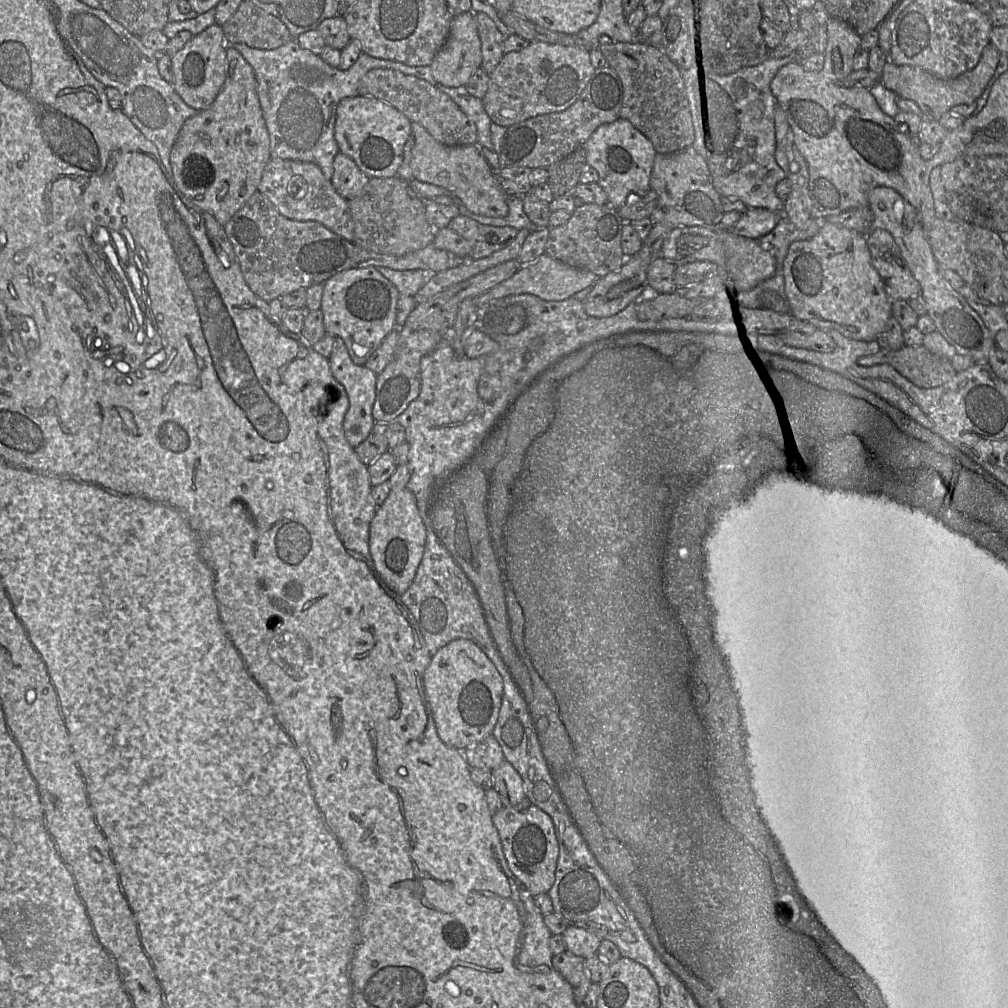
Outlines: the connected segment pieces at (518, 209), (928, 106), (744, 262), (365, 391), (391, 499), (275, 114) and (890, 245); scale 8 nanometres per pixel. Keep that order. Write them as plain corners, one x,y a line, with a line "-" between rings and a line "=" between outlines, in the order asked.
508,196
506,203
509,207
508,215
505,217
487,217
470,212
463,204
458,202
459,215
467,216
477,222
490,226
510,226
517,230
529,229
533,231
536,227
530,221
524,211
521,196
=
989,43
983,49
979,62
973,69
950,80
939,79
920,67
896,65
889,60
884,65
878,81
898,97
914,101
923,119
938,120
953,106
973,103
982,95
998,66
1000,57
1001,54
997,48
=
700,226
674,227
663,243
660,257
672,262
676,266
696,261
715,263
718,267
717,275
723,281
723,287
730,290
752,289
760,282
772,277
776,272
776,259
769,250
764,249
758,240
737,235
731,230
715,231
=
340,338
335,339
331,355
328,358
331,372
345,388
349,399
349,408
344,417
343,428
347,441
353,446
363,442
375,425
372,409
376,396
377,374
362,365
356,365
348,353
347,347
=
407,487
391,489
370,523
369,551
374,569
385,584
399,596
413,582
423,556
426,537
426,527
414,494
=
296,39
270,50
251,48
242,43
228,44
229,46
235,48
253,68
257,95
269,133
271,158
314,163
319,166
325,178
331,179
334,172
333,160
339,152
334,137
337,105
346,97
359,95
358,85
361,78
375,68
395,69
436,86
474,122
478,143
493,150
490,137
492,121
483,107
482,100
471,95
465,86
447,87
438,83
432,75
430,65
408,66
362,52
350,68
341,70
326,63
319,54
300,47
=
870,229
866,241
871,263
884,281
888,296
893,301
908,301
920,295
920,284
905,263
893,236
882,229

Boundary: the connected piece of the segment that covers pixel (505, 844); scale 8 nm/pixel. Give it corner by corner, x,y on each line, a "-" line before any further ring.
528,799
513,807
503,807
492,815
504,857
521,890
533,898
547,894
554,884
559,845
551,817

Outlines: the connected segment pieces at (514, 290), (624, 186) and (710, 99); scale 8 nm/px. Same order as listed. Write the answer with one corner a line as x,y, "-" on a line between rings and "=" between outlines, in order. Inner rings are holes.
543,254
529,264
523,264
512,277
473,300
480,309
485,309
491,303
499,299
517,294
531,294
546,301
563,301
574,297
575,294
587,287
593,286
598,278
598,276
590,271
569,266
=
619,118
598,127
584,144
586,163
599,175
598,184
605,190
608,204
616,209
626,203
632,194
639,197
650,188
650,176
656,151
651,141
631,122
=
793,53
783,58
769,58
759,65
746,67
732,74
712,72
698,62
691,68
683,70
682,77
695,133
691,147
706,161
713,186
721,197
734,196
748,208
763,208
783,213
784,201
776,194
775,187
786,178
786,175
775,160
775,110
778,105
770,84
781,67
796,61
796,54

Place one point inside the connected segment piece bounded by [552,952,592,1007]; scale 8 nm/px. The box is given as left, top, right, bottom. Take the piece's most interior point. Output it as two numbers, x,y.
573,968

